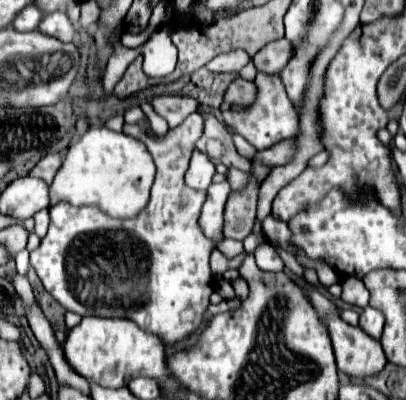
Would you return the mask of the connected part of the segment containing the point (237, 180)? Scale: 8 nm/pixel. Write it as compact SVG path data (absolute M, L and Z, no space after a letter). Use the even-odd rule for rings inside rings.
M228 169L228 175L226 175L230 187L234 191L238 191L238 187L244 187L244 179L248 179L248 175L244 175L240 169Z

